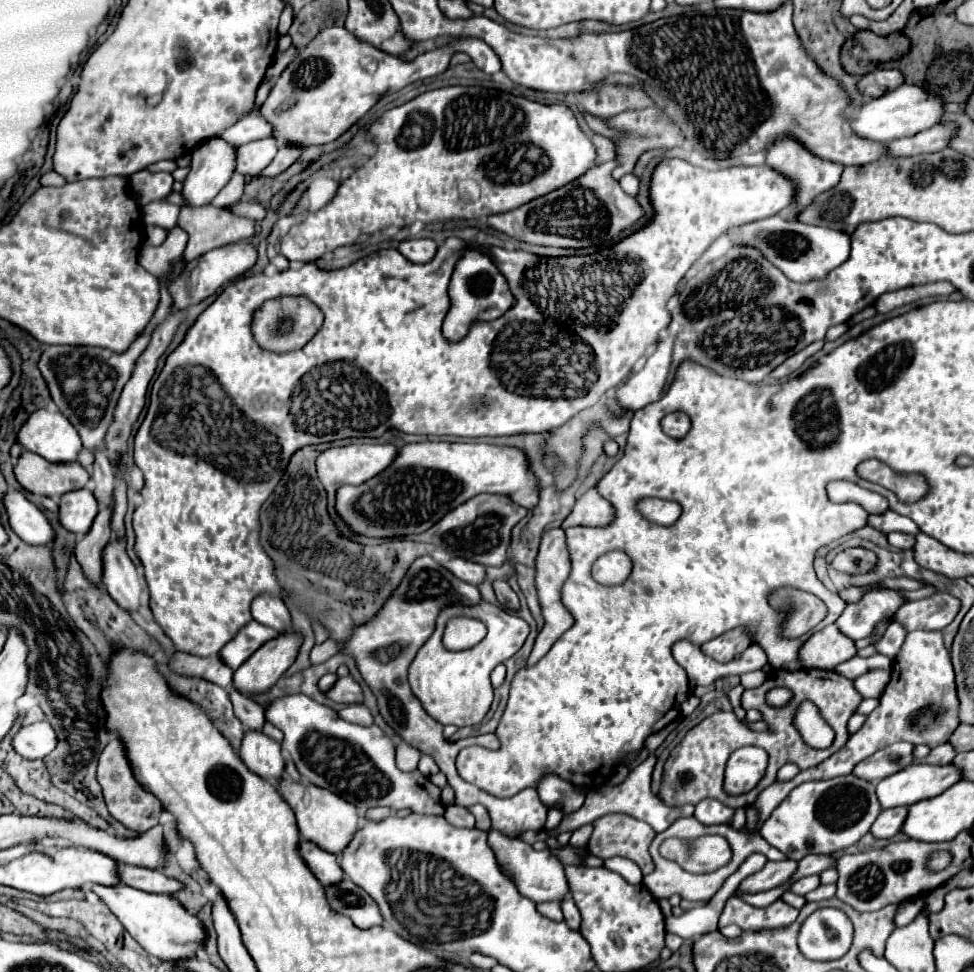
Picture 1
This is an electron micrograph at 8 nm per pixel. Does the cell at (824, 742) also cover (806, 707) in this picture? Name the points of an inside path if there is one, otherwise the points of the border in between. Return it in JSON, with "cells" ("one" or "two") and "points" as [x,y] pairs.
{"cells":"one","points":[[815,725]]}

